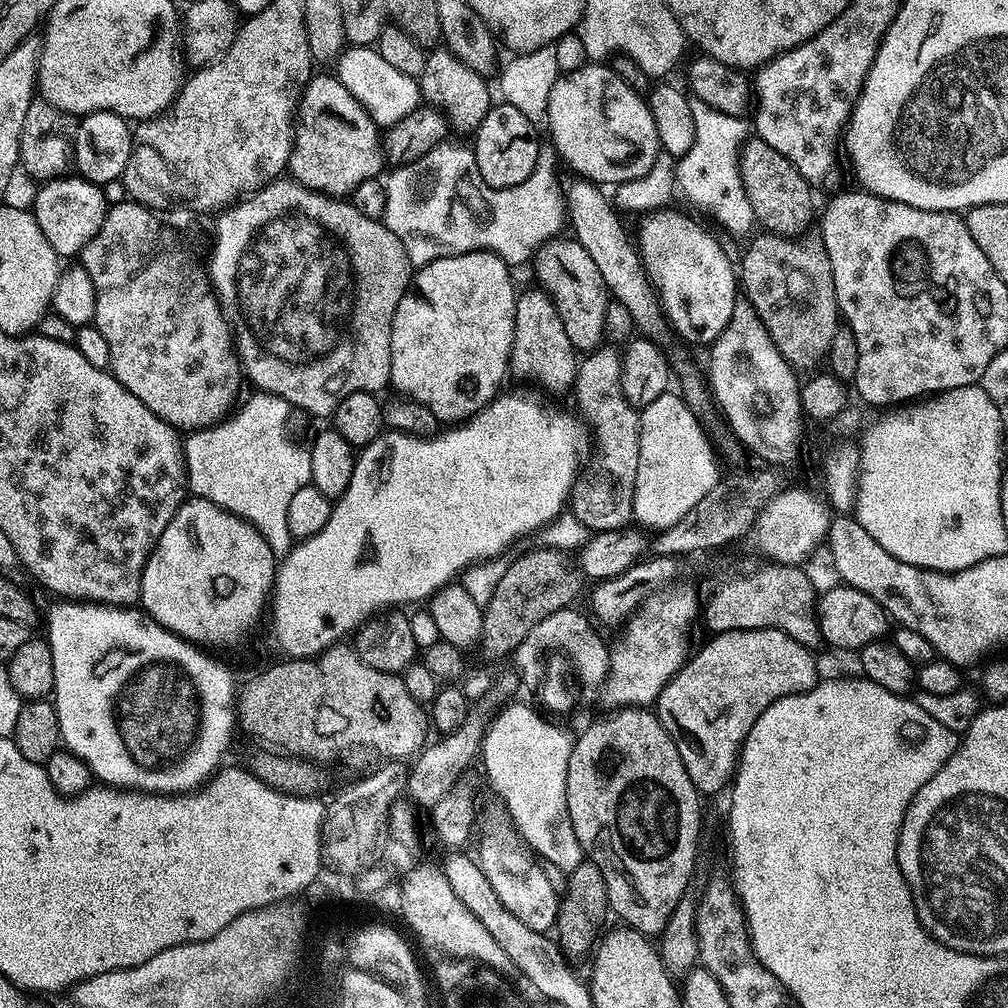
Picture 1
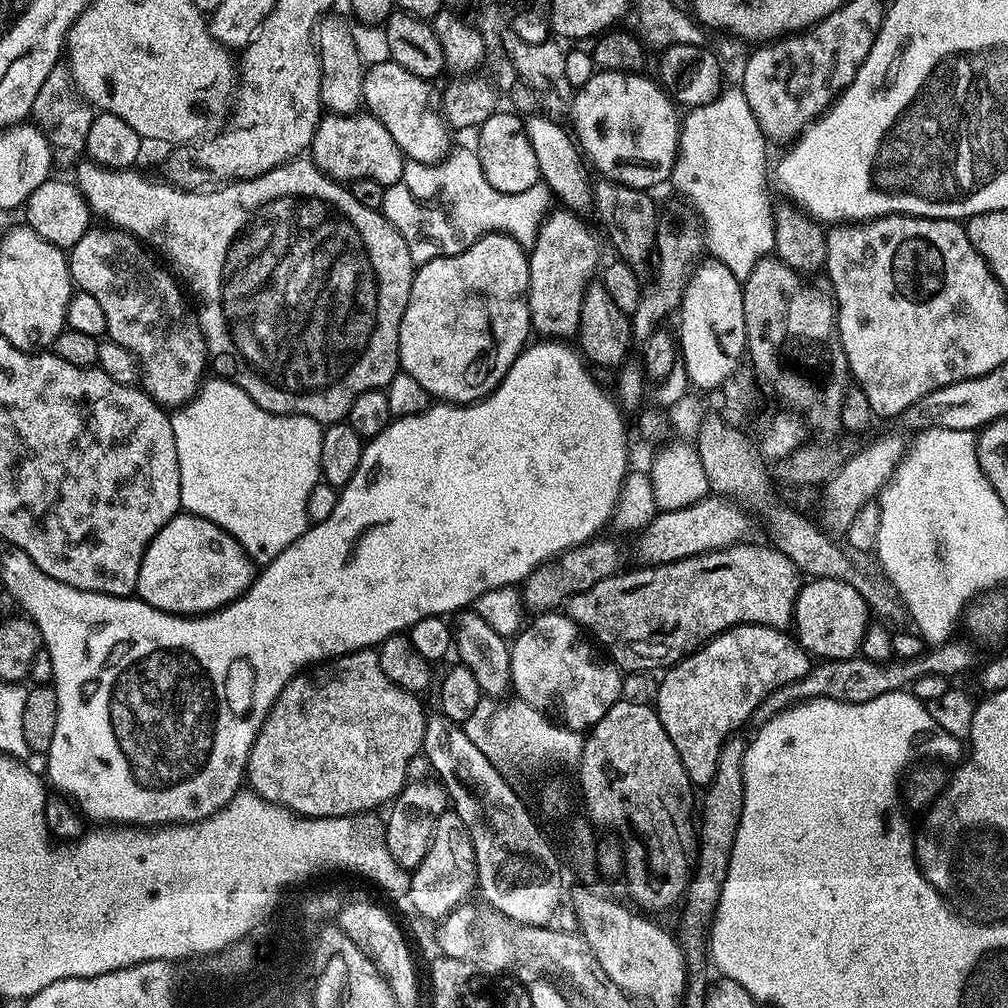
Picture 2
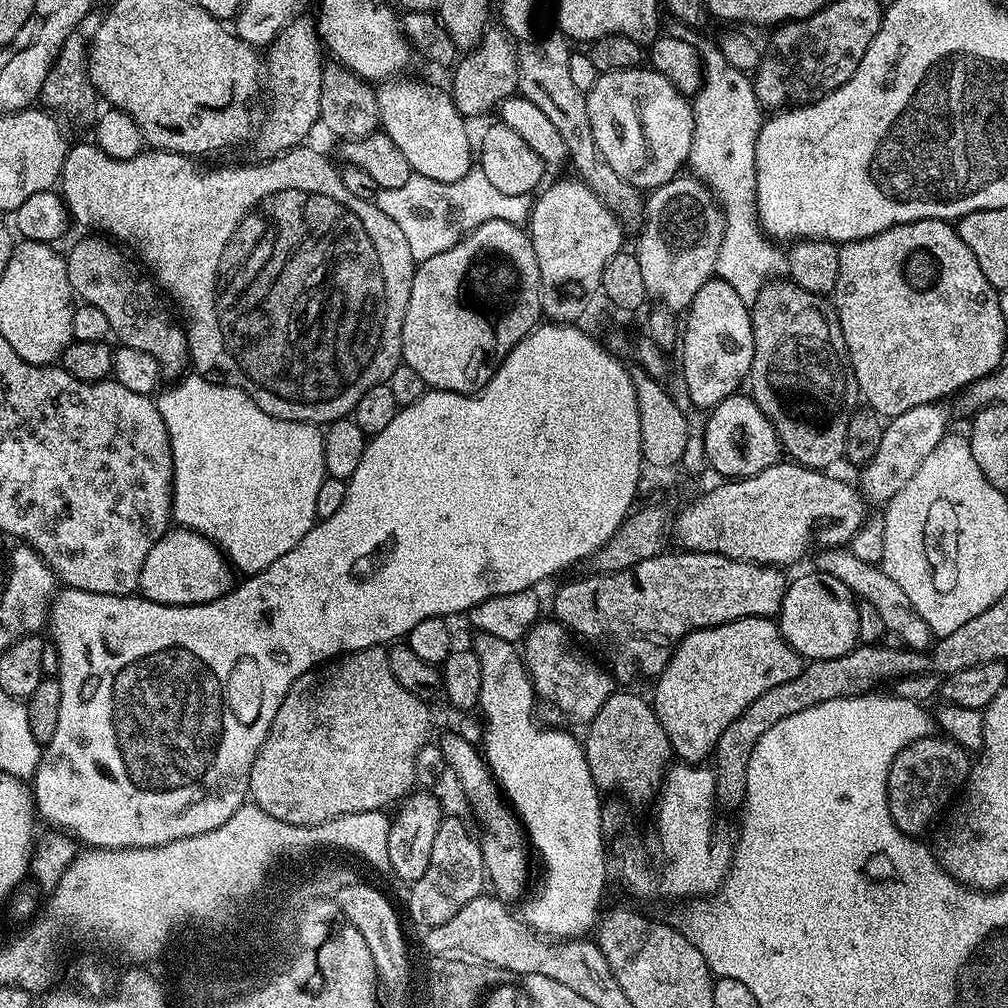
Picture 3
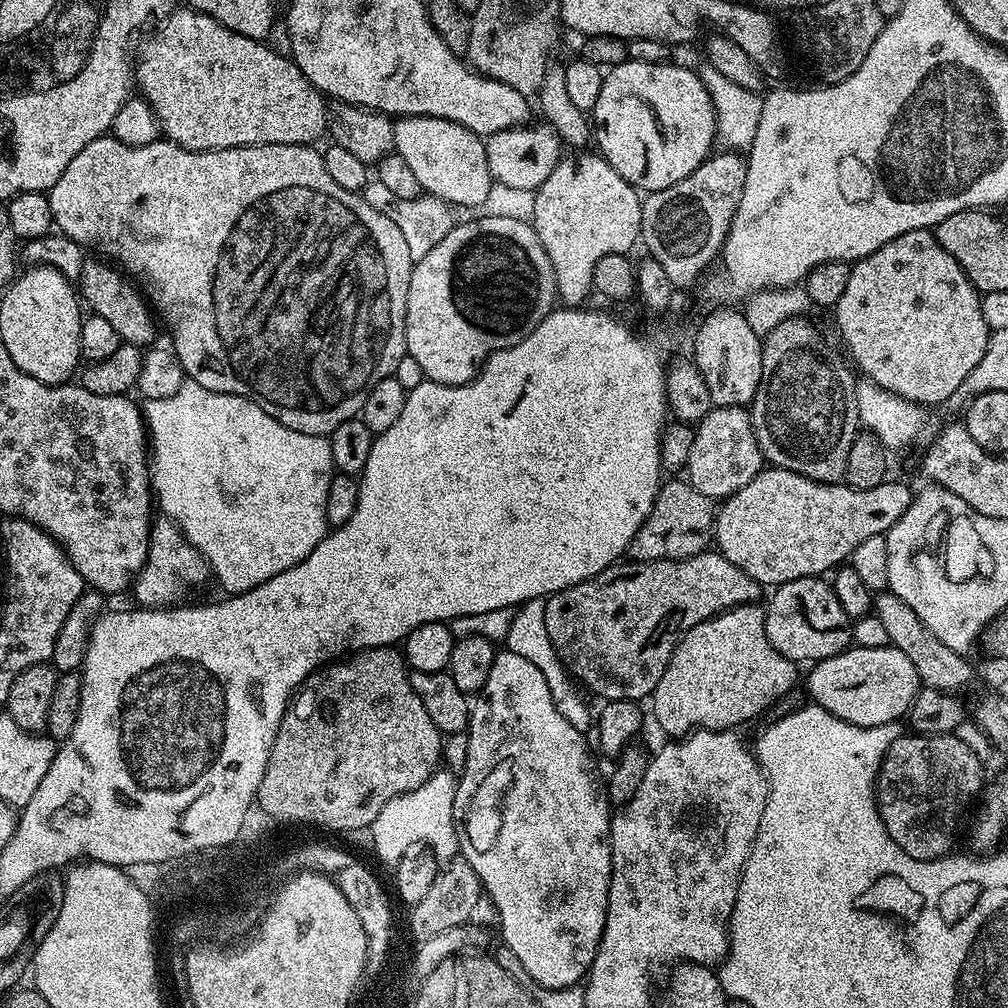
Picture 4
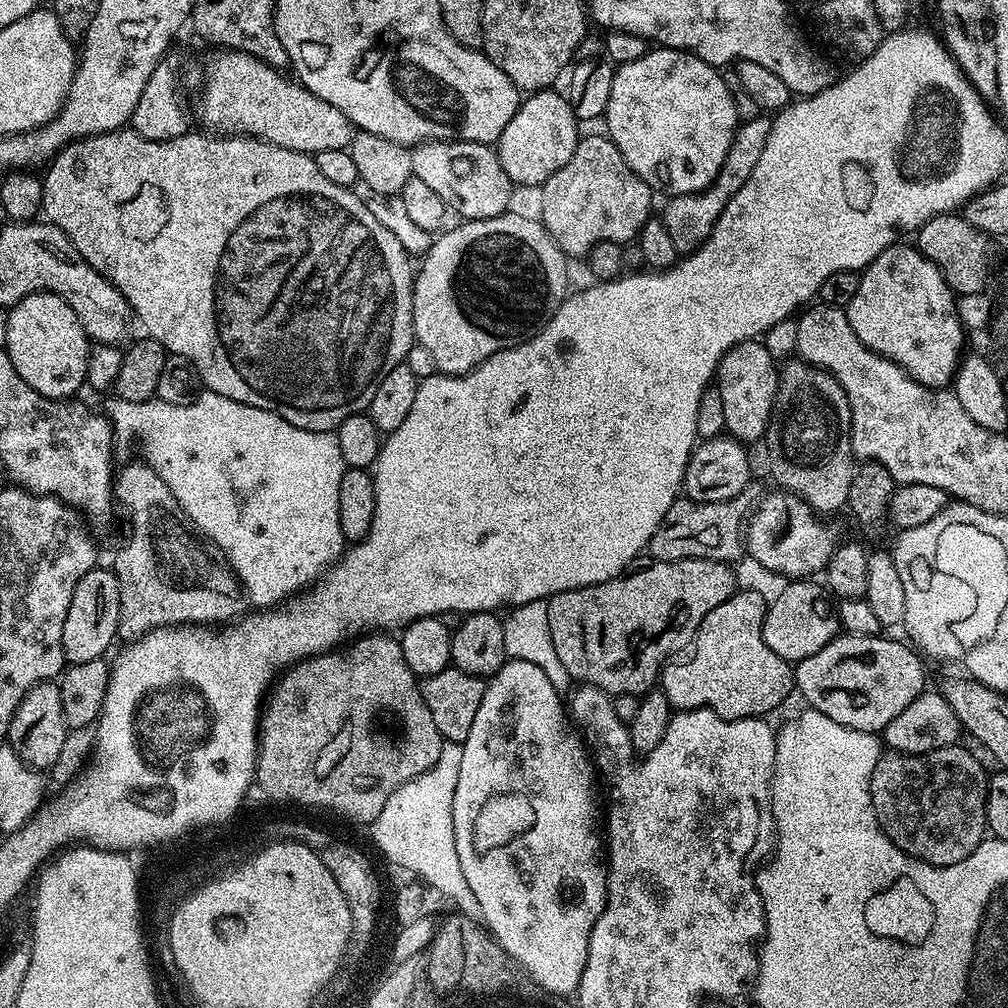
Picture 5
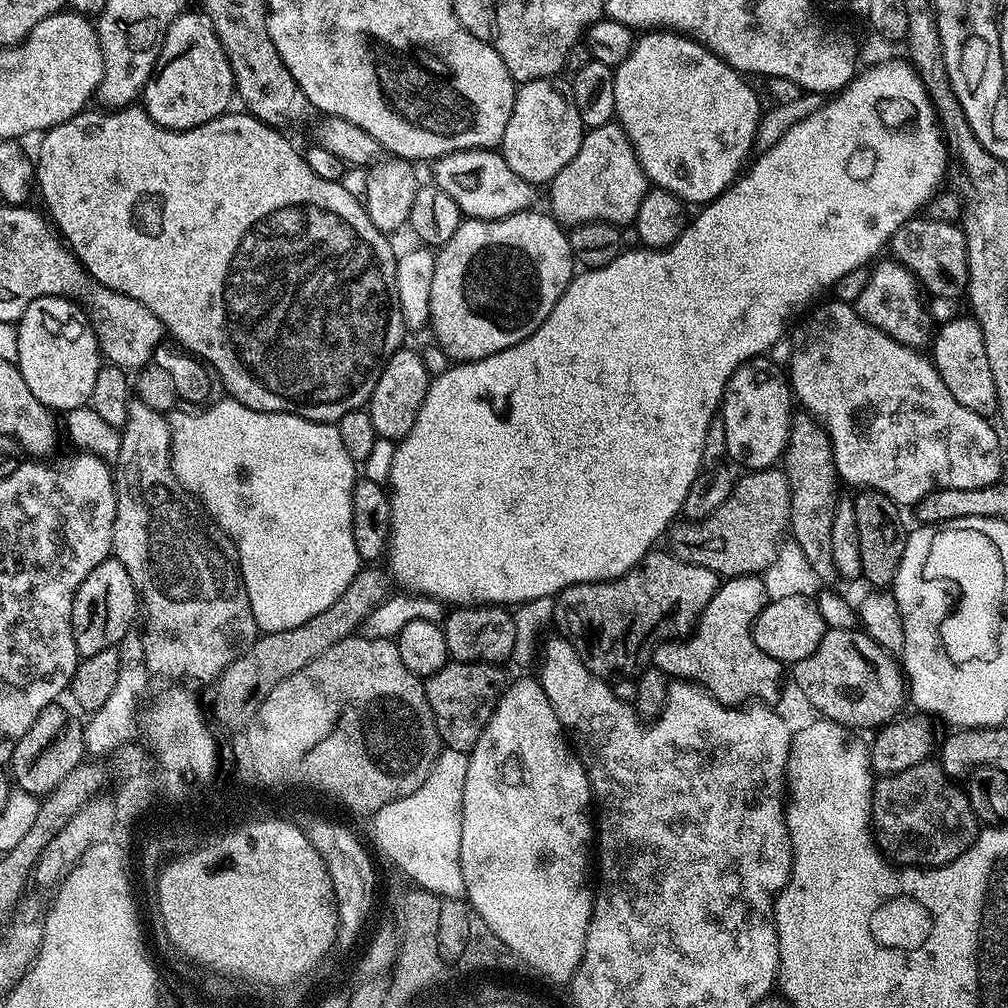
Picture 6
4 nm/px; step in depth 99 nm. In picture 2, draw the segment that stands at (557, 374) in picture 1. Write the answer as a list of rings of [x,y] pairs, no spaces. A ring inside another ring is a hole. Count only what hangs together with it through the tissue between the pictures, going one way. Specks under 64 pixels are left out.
[[[567,210],[549,211],[544,217],[544,224],[536,243],[527,253],[528,258],[528,314],[531,331],[537,337],[551,338],[556,342],[568,342],[577,335],[580,326],[582,297],[588,284],[588,279],[593,277],[592,271],[601,263],[600,252],[596,249],[596,240],[588,233],[587,228],[575,212]]]

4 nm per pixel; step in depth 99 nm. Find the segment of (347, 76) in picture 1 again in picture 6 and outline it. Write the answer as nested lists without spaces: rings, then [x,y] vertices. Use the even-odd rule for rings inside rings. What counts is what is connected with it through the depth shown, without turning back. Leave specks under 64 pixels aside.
[[[471,148],[441,156],[431,165],[436,187],[446,190],[465,217],[473,220],[501,220],[515,212],[531,209],[533,185],[514,174],[499,151]]]

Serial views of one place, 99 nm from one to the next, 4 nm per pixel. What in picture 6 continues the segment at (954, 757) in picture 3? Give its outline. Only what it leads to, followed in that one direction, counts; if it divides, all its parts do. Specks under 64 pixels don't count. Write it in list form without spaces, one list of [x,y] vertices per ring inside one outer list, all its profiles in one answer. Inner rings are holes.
[[[938,762],[880,776],[872,785],[870,825],[880,851],[897,865],[925,868],[940,868],[966,854],[982,831],[982,822],[972,809],[967,791],[956,784]]]

